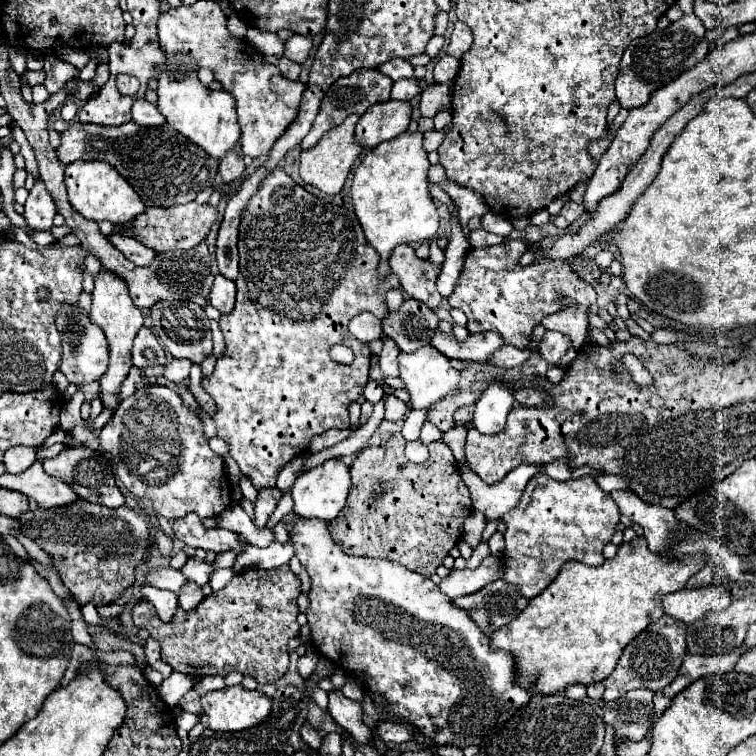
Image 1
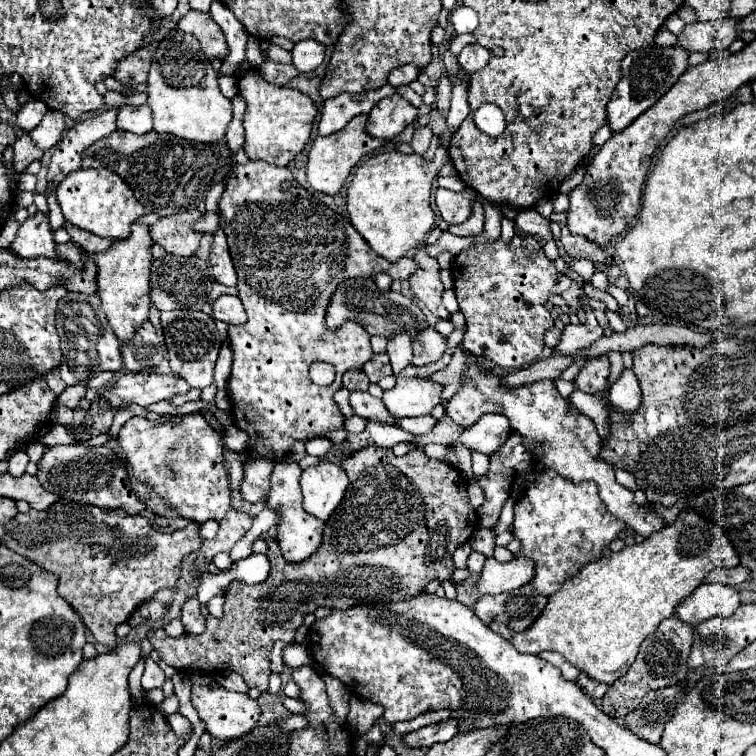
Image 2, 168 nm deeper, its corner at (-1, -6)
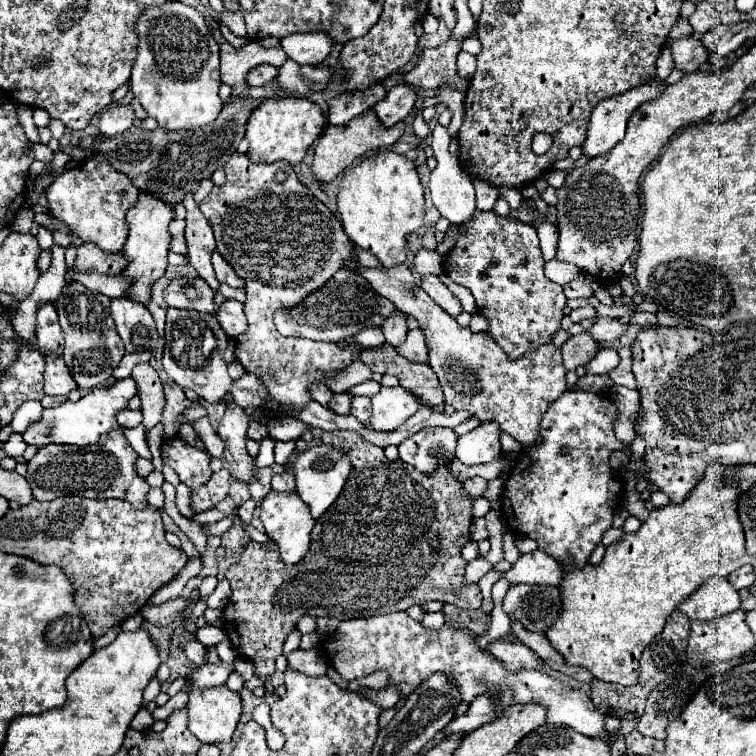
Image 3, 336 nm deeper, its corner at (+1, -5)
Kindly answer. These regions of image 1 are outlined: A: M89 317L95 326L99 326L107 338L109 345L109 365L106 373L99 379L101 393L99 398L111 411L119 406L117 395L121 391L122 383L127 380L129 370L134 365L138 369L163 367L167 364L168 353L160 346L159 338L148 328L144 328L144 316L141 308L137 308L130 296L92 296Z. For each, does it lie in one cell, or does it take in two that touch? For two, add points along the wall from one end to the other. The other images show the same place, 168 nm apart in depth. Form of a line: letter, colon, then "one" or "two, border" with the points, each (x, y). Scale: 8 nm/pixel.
A: two, border (142, 324), (132, 340), (130, 357), (133, 364)

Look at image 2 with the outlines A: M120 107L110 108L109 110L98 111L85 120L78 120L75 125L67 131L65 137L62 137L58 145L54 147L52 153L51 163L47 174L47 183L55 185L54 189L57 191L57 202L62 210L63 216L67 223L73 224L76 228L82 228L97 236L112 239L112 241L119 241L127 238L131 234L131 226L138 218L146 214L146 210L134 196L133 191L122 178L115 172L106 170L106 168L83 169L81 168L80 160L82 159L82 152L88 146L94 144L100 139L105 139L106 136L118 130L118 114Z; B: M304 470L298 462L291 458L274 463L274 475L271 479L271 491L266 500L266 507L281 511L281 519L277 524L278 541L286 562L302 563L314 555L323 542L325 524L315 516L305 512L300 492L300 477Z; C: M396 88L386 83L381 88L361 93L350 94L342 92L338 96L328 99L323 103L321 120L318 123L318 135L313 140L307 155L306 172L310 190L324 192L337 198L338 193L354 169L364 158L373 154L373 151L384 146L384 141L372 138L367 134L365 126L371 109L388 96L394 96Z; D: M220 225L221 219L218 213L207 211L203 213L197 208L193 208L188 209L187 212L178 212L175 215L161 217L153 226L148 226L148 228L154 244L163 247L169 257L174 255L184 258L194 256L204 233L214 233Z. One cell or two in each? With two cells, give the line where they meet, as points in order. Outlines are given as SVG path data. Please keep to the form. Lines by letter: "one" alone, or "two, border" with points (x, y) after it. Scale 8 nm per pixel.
A: two, border (80, 168), (71, 171), (61, 181), (54, 184)
B: one
C: two, border (367, 115), (355, 115), (341, 129), (328, 135), (319, 136)
D: two, border (204, 212), (204, 215), (193, 226), (203, 233)

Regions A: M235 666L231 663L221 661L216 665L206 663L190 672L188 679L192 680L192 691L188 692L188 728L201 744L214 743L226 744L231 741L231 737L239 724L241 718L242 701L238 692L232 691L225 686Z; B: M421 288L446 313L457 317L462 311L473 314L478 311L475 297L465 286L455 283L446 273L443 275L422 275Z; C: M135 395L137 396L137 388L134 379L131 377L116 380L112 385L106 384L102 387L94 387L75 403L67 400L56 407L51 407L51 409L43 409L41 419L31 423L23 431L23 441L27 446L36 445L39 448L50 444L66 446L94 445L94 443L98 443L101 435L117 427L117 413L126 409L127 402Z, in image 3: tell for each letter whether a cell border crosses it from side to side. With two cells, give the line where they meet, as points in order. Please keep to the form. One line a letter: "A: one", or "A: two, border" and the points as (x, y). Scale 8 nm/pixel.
A: two, border (224, 685), (208, 687), (192, 688)
B: two, border (439, 276), (438, 278), (441, 282), (460, 302), (463, 310)
C: one

